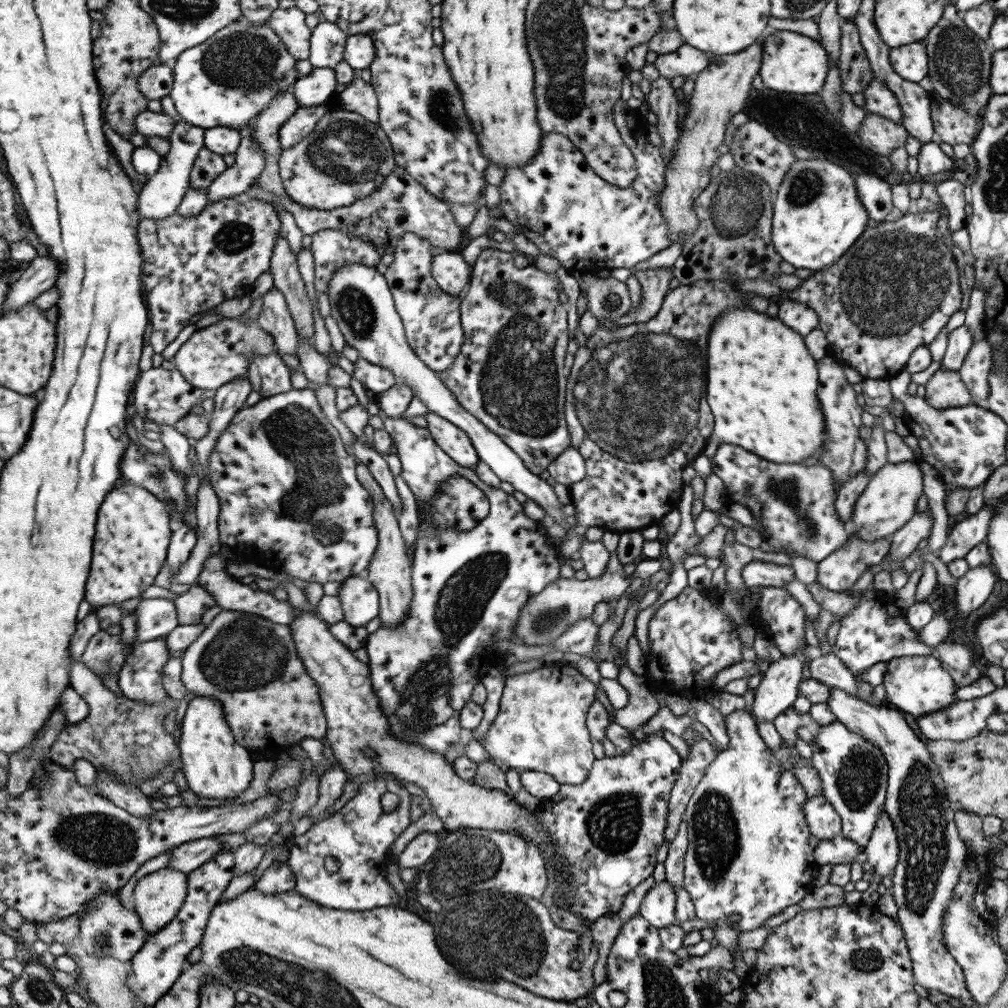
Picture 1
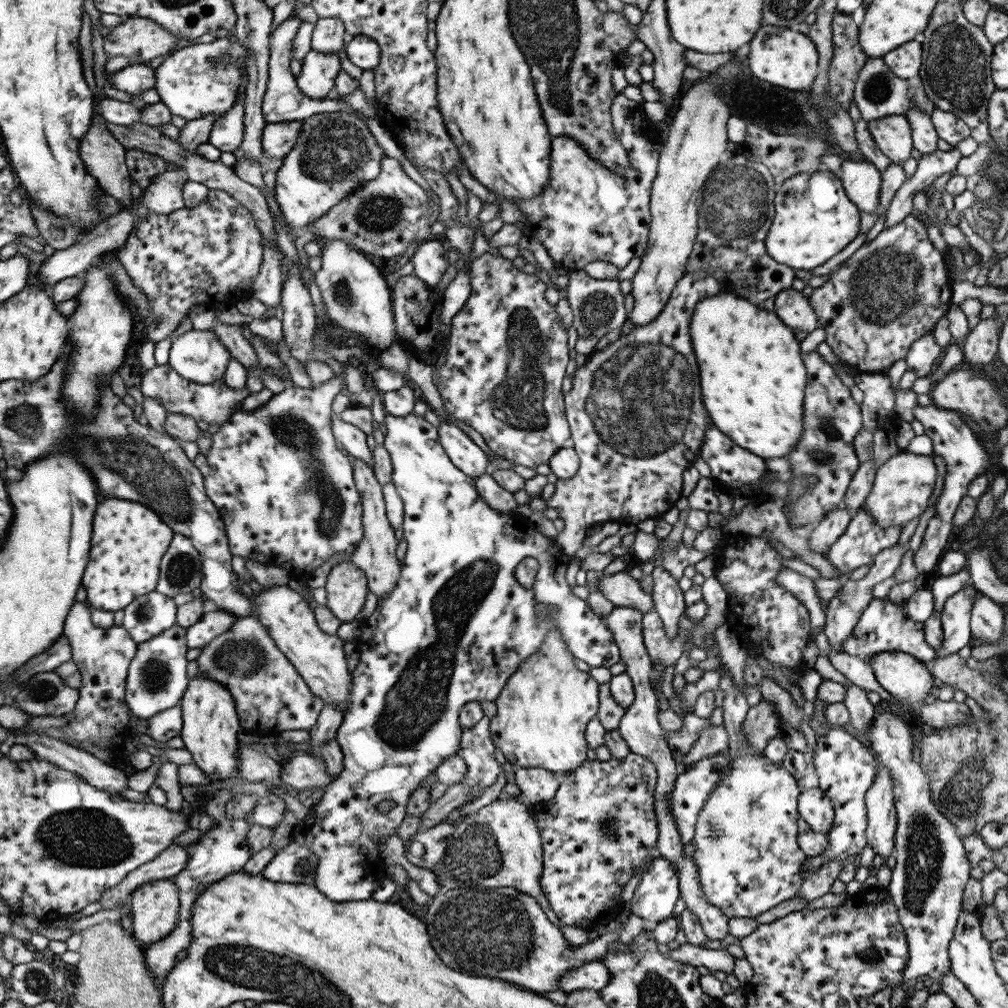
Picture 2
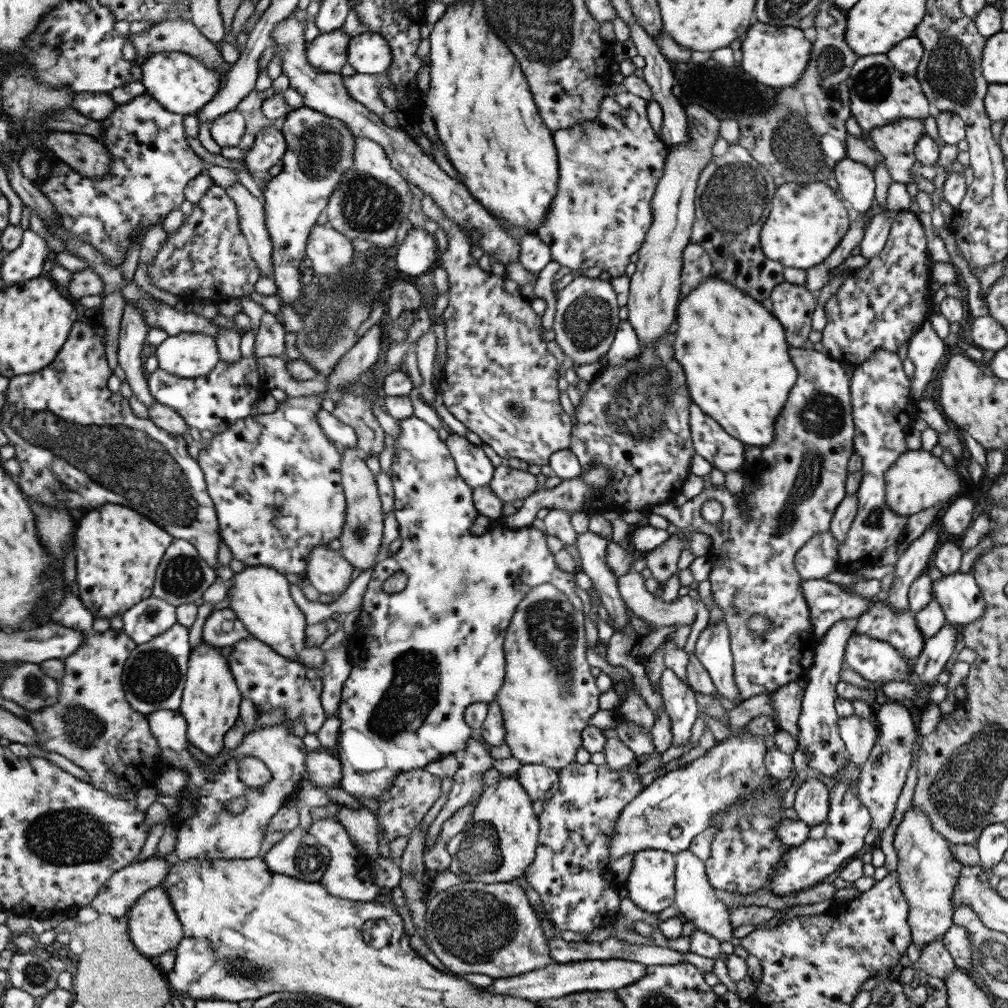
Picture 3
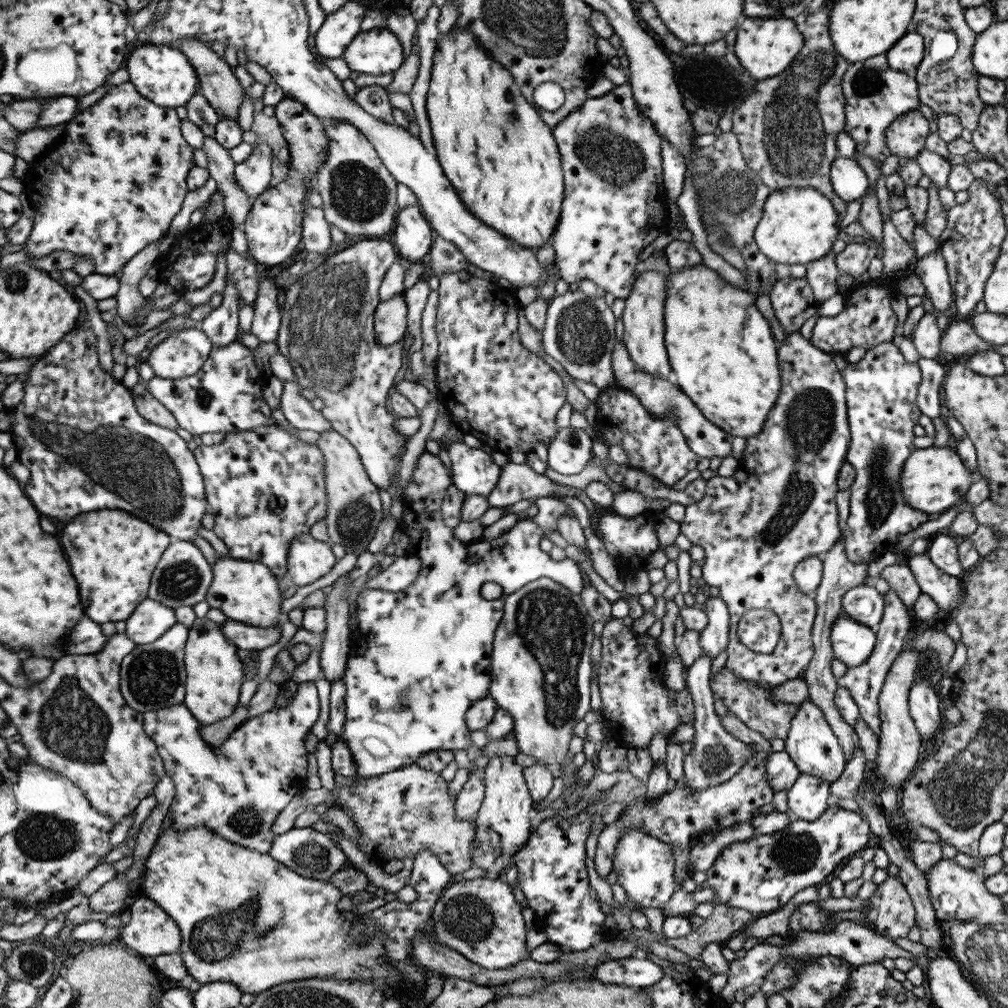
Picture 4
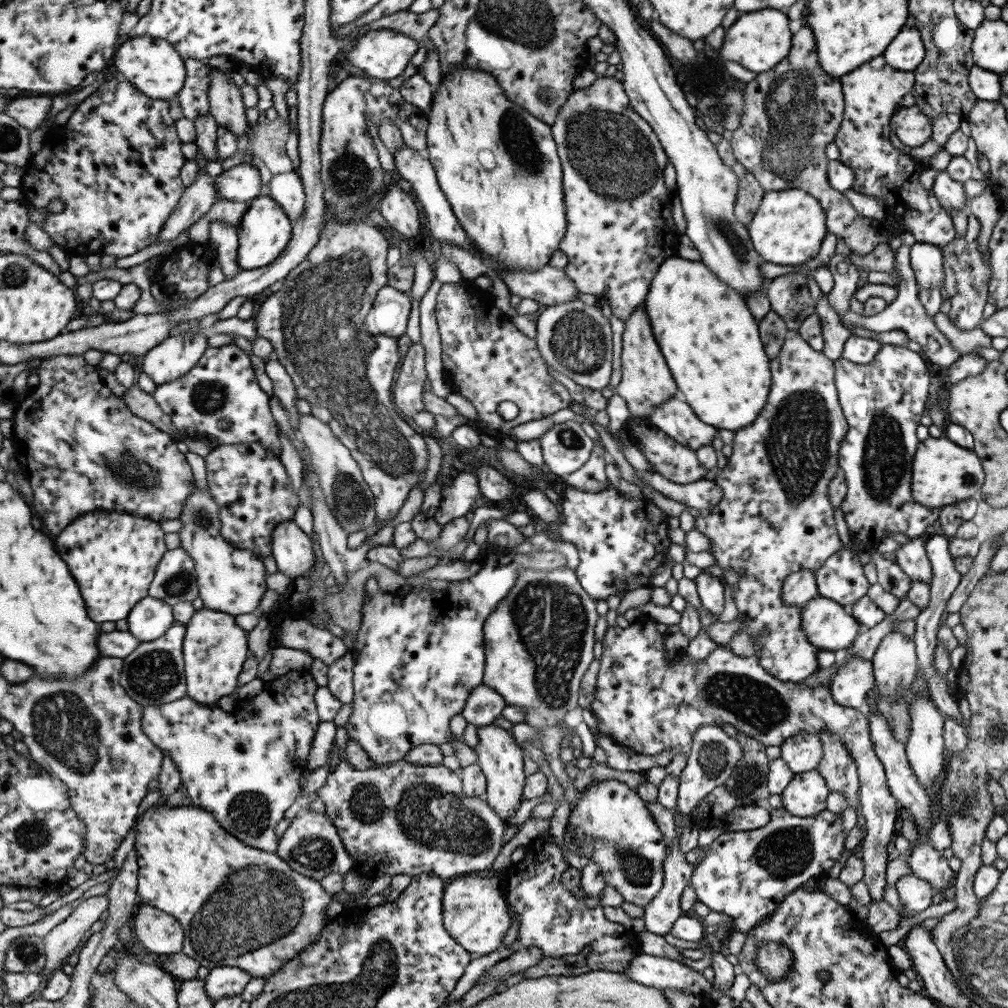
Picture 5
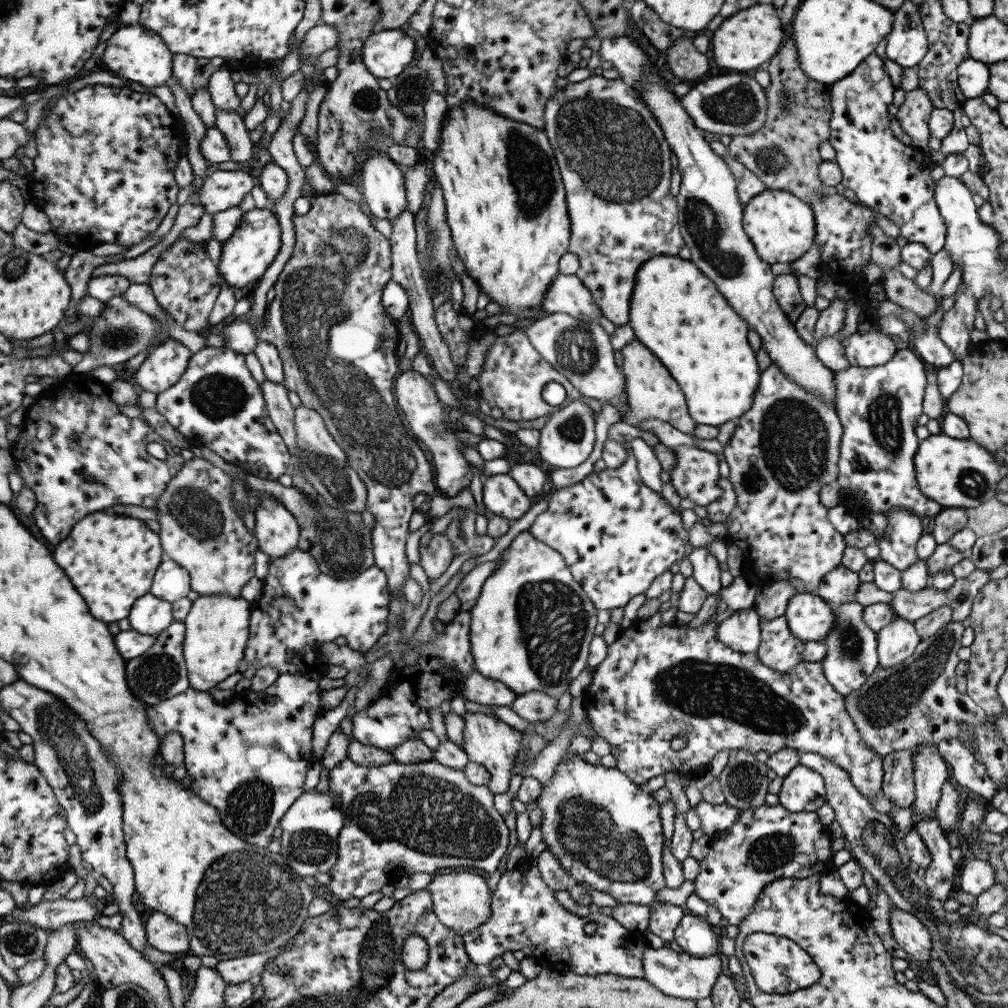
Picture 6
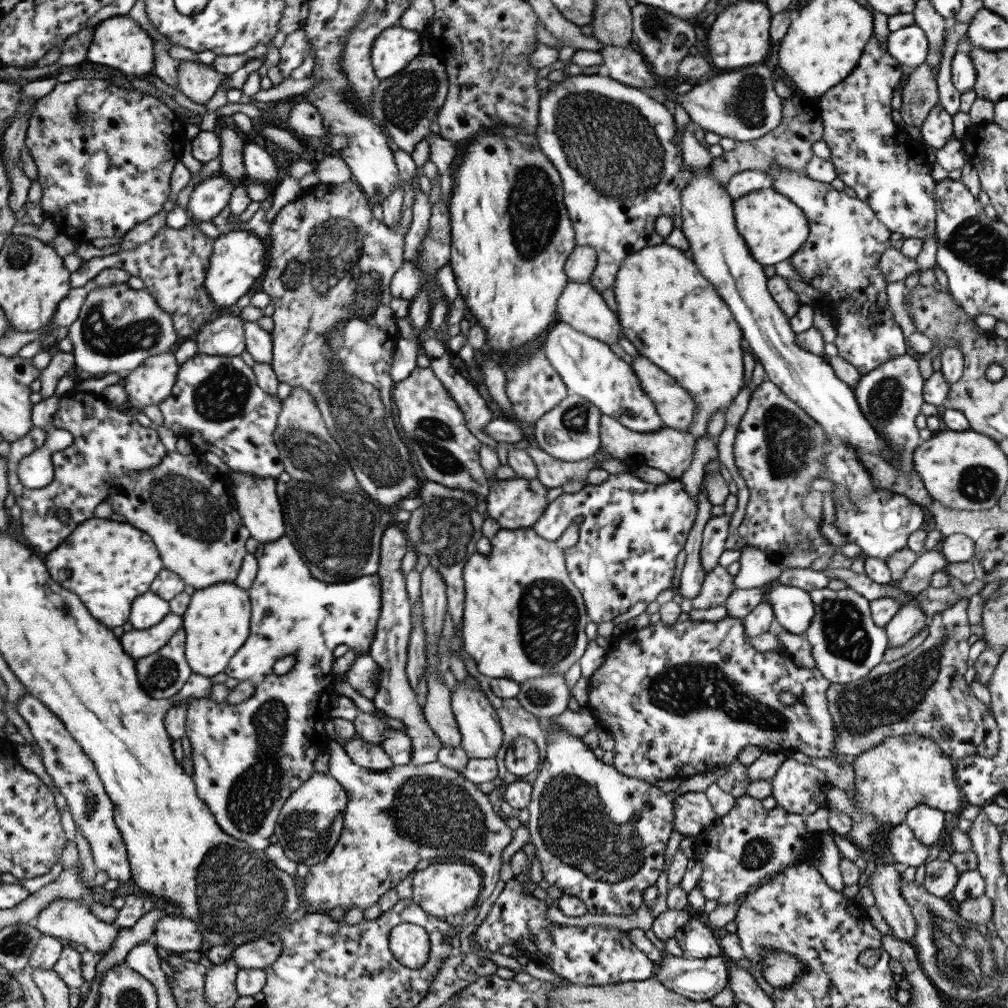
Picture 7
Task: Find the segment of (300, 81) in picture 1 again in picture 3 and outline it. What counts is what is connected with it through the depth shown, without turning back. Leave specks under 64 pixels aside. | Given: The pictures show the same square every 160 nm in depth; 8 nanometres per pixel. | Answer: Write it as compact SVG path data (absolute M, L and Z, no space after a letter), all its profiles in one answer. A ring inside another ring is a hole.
M337 28L329 34L319 34L305 43L305 58L319 74L339 74L346 62L346 48L349 37Z

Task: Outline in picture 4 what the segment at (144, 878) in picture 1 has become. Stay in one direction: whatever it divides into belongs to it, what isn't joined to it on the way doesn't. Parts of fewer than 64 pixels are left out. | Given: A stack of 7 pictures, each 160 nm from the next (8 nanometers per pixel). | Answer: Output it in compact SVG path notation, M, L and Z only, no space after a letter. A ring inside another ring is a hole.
M143 894L136 895L128 904L127 910L130 919L122 926L121 940L131 950L146 959L151 959L161 954L177 953L181 944L180 930L175 921L161 910L155 902Z

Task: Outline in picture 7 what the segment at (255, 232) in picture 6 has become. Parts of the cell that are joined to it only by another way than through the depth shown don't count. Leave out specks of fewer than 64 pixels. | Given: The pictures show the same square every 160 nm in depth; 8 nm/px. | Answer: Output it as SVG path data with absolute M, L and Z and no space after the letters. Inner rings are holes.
M231 230L213 237L203 286L218 313L234 311L235 302L247 294L251 284L266 267L266 242L248 230Z

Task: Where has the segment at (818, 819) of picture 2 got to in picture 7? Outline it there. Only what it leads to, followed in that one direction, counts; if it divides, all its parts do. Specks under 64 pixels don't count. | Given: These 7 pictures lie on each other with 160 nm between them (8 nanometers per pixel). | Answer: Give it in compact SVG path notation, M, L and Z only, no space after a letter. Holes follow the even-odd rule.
M787 755L769 781L770 795L785 812L807 816L825 806L828 783L816 767L795 762Z

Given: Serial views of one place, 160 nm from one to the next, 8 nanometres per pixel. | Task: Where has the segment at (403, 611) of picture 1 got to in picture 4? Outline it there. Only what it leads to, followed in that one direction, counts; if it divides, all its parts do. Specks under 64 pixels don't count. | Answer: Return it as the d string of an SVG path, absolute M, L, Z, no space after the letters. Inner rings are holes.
M333 429L321 431L314 444L324 460L323 483L327 499L326 525L329 540L343 547L345 554L357 555L367 552L367 544L374 536L376 526L380 523L382 508L377 488L370 482L361 464L358 452Z

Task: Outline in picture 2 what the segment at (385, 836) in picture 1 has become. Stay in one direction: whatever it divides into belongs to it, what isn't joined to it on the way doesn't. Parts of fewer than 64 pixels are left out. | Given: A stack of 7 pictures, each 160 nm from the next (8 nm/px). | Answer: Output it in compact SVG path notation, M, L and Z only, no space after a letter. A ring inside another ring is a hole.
M410 413L407 416L391 416L384 415L383 425L380 427L383 430L384 441L382 445L388 452L391 465L390 481L397 491L397 496L403 503L403 521L398 530L405 542L407 550L405 556L399 561L399 574L395 586L384 597L379 597L376 600L375 611L367 620L359 622L359 634L356 636L354 645L359 651L359 658L354 670L350 672L350 689L348 690L348 705L342 714L341 724L337 727L335 740L339 745L342 753L343 769L324 788L324 793L321 798L309 808L307 816L303 817L301 823L293 831L291 841L295 840L301 845L305 845L317 858L317 866L315 869L313 885L321 894L324 894L331 902L347 902L347 901L377 901L385 902L395 892L395 883L385 875L385 864L380 857L378 851L378 840L384 836L395 835L395 828L399 826L403 816L405 816L405 805L408 801L409 793L425 778L434 768L441 764L443 759L454 756L460 751L460 736L462 733L461 725L458 723L458 710L468 702L483 702L494 701L497 695L501 692L506 680L513 674L513 671L518 667L518 664L525 660L533 651L538 649L541 642L544 641L545 633L553 628L557 628L562 641L566 642L566 647L569 652L579 660L583 660L590 667L601 666L601 668L609 668L615 662L620 660L617 645L613 640L612 634L604 626L603 620L597 617L586 604L585 601L575 597L569 589L569 585L565 582L565 568L569 564L571 557L564 555L559 546L553 539L541 536L535 529L534 525L530 525L526 518L519 516L515 512L509 515L503 515L495 509L487 506L485 500L477 495L474 479L467 477L461 472L445 454L442 446L438 443L438 428L433 427L422 416ZM523 558L534 558L537 561L537 571L534 577L533 584L529 589L521 587L515 577L513 570L518 562ZM535 603L545 603L546 605L555 606L554 620L552 622L535 622ZM381 800L393 800L395 806L389 810L387 814L382 814L377 811L377 804Z

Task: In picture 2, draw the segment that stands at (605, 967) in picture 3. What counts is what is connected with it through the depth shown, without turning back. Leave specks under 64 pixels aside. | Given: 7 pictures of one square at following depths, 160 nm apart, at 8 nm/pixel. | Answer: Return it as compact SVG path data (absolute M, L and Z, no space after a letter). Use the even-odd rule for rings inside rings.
M601 960L587 962L579 968L569 970L559 980L559 989L567 995L575 990L593 989L599 991L609 983L609 970L605 968Z

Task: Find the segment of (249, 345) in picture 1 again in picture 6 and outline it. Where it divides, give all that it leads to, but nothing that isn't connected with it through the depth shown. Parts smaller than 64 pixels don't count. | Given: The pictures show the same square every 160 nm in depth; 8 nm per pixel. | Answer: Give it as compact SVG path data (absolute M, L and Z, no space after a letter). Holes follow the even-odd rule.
M172 338L150 348L147 357L139 367L134 370L135 387L139 391L147 390L147 392L153 392L153 394L156 395L167 390L170 386L173 386L183 374L190 356L189 349Z

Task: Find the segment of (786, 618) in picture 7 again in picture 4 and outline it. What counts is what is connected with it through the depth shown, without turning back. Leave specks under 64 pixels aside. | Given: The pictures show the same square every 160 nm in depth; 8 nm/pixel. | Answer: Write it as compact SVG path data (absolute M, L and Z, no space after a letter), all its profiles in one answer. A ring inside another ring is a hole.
M842 614L833 620L828 636L834 658L846 667L857 666L867 659L875 639L874 629L858 624Z

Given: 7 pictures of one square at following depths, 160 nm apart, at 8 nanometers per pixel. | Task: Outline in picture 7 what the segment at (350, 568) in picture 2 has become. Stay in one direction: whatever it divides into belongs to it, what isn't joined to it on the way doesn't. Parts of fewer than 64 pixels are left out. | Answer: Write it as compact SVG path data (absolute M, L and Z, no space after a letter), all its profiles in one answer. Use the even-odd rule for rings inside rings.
M230 470L228 480L231 483L231 493L237 505L237 513L250 537L258 544L283 538L285 524L283 524L281 508L275 494L275 484L277 484L275 478L259 478L249 474L237 474Z

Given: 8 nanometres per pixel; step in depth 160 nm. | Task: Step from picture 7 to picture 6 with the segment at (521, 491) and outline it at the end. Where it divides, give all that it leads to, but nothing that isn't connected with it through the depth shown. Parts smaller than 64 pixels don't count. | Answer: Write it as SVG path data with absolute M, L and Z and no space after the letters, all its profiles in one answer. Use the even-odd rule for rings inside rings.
M497 474L482 480L483 505L494 515L514 522L520 519L531 507L529 497L508 476Z

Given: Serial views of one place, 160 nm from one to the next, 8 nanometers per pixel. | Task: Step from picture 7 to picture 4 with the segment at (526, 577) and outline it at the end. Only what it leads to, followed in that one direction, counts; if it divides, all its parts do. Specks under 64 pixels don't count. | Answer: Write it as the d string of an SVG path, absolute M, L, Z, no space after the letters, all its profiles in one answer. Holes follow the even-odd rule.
M541 577L528 582L519 590L508 594L500 600L503 603L503 616L497 628L493 631L492 651L490 654L490 683L488 695L495 700L498 708L506 710L512 718L512 732L514 734L515 752L533 757L537 764L560 764L567 753L567 744L572 734L572 726L581 721L585 713L589 711L589 683L590 683L590 659L589 647L592 640L593 621L588 616L587 610L583 608L580 593L575 594L567 590L563 585L557 584L554 580Z

